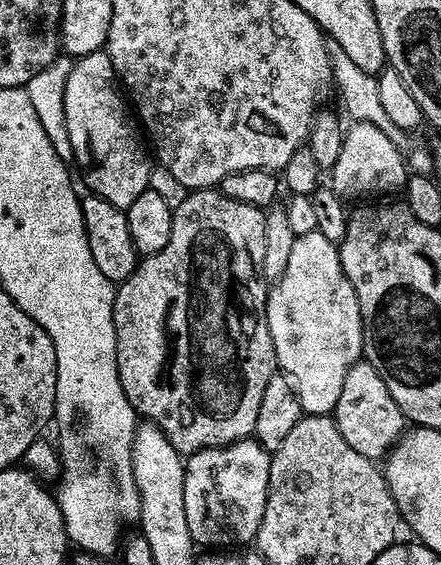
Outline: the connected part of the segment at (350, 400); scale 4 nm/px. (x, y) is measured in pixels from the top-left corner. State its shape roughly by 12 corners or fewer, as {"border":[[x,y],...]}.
{"border":[[364,360],[331,417],[359,456],[384,459],[407,429]]}

